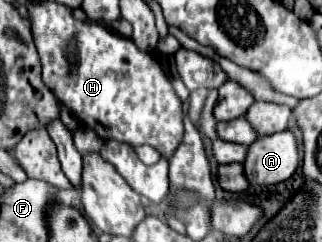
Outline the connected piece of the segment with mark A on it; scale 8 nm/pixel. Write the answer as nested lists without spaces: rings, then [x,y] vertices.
[[[286,130],[258,138],[248,148],[244,168],[250,184],[280,184],[298,170],[298,164],[296,136]]]

